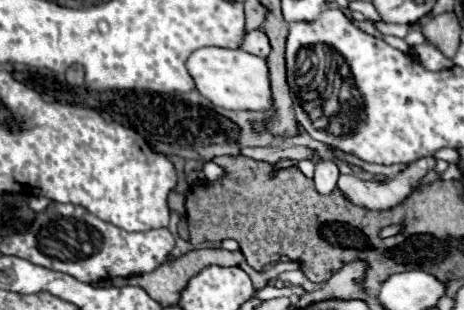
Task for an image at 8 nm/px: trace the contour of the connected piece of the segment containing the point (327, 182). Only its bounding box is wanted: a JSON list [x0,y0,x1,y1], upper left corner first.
[314,159,338,195]

